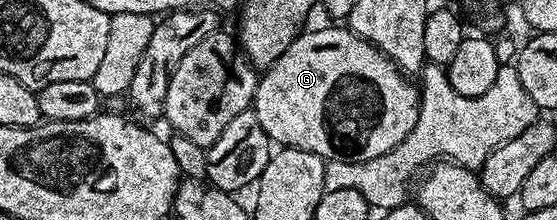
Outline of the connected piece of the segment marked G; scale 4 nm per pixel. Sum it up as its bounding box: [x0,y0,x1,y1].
[253,26,420,162]

